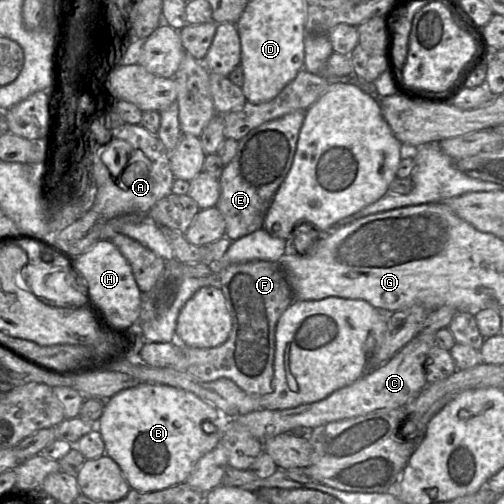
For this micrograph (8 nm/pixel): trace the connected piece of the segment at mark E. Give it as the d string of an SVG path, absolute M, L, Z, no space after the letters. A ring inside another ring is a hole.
M304 110L289 113L260 125L239 140L235 157L219 179L220 197L216 205L226 223L225 236L231 241L263 228L273 197L293 164L305 115Z

